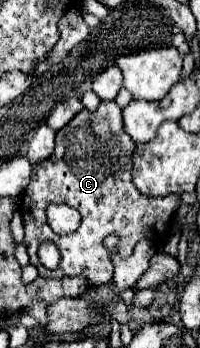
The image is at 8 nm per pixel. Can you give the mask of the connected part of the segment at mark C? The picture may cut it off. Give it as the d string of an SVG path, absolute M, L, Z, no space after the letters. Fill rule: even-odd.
M107 101L101 103L97 113L91 113L87 109L83 109L79 115L75 115L63 129L57 131L57 145L55 151L49 159L45 159L43 163L37 163L31 175L31 183L27 185L23 199L21 199L21 215L23 215L23 223L25 223L25 243L29 245L29 257L31 263L39 269L41 277L71 277L71 275L83 275L89 279L89 283L93 287L109 283L113 279L113 265L109 263L109 251L105 247L105 237L109 235L117 235L119 237L119 255L121 257L129 257L133 253L135 243L139 243L141 239L151 239L153 245L161 247L167 237L171 235L171 217L175 215L177 207L179 207L179 197L177 195L167 195L167 199L151 199L147 195L141 195L137 191L137 187L131 181L131 155L135 151L135 143L131 137L127 137L127 133L123 131L123 119L121 119L121 107L115 101ZM51 203L65 203L69 207L75 207L81 213L81 225L75 233L71 235L57 235L51 231L51 227L47 225L45 219L45 209ZM43 243L55 243L61 251L61 261L57 265L57 269L49 271L39 263L37 251Z

